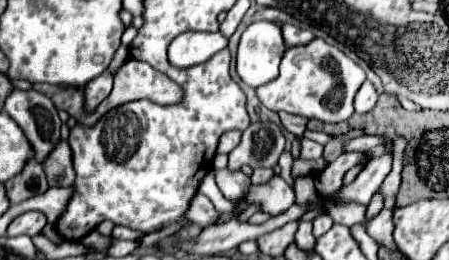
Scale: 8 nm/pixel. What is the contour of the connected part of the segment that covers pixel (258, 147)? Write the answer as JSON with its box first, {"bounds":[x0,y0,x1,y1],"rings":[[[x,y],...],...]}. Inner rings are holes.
{"bounds":[228,122,284,172],"rings":[[[256,122],[250,124],[242,142],[228,154],[228,170],[236,172],[242,166],[256,168],[274,168],[284,150],[284,136],[274,122]]]}

